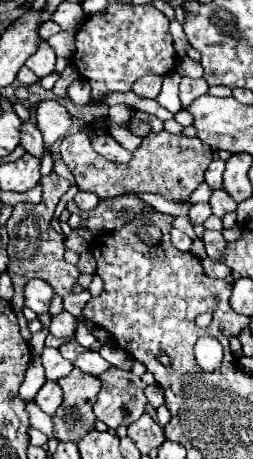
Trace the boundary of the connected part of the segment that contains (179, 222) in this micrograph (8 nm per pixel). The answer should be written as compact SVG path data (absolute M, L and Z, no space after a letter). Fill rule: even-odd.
M174 217L174 219L172 219L172 227L174 227L174 229L178 229L178 231L182 231L182 233L186 233L190 239L196 239L194 229L192 229L192 225L190 225L188 217Z

